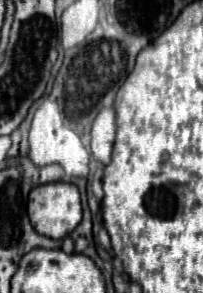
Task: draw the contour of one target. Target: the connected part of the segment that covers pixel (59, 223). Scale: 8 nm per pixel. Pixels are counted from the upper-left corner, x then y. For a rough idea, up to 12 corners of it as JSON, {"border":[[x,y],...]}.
{"border":[[34,188],[28,216],[38,234],[62,240],[82,220],[78,188]]}

